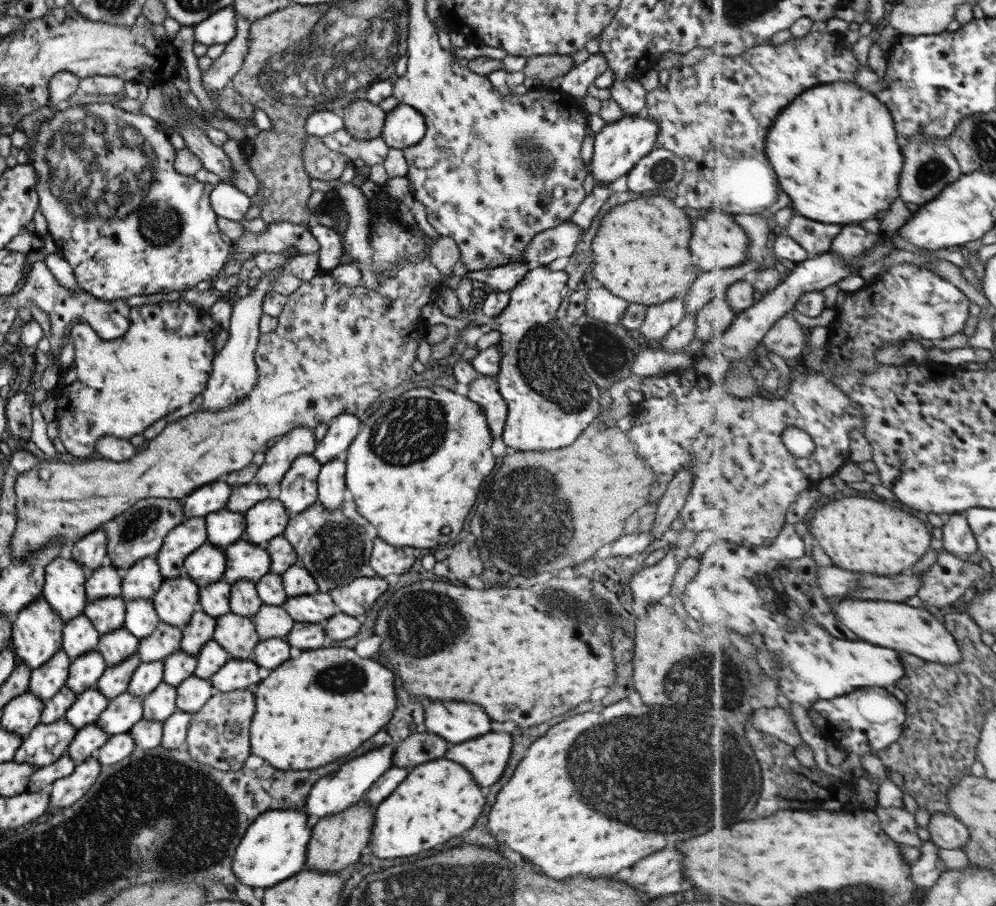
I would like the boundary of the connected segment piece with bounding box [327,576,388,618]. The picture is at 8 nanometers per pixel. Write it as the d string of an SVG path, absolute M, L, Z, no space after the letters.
M359 577L341 586L332 588L327 593L332 598L333 604L339 613L347 616L361 618L364 610L387 590L388 584L382 577Z

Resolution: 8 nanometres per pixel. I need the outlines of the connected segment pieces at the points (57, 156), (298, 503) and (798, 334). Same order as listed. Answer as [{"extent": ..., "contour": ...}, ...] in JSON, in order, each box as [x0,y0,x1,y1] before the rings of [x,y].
[{"extent":[25,100,232,301],"contour":[[[100,100],[94,101],[93,104],[83,102],[83,104],[75,104],[71,107],[62,107],[62,111],[41,121],[38,132],[25,149],[29,162],[38,174],[38,184],[35,186],[38,201],[37,210],[45,217],[48,234],[52,238],[56,252],[71,266],[73,277],[80,290],[93,298],[109,301],[131,296],[187,291],[193,289],[198,282],[213,282],[216,276],[221,273],[223,264],[229,259],[229,252],[232,248],[231,242],[225,239],[217,229],[218,217],[210,208],[209,192],[214,186],[199,183],[193,179],[193,176],[181,175],[173,169],[176,150],[167,141],[163,130],[153,118],[139,112],[121,110],[112,103]]]},{"extent":[277,454,321,516],"contour":[[[309,454],[297,455],[279,483],[277,500],[289,516],[305,512],[317,501],[317,475],[321,464]]]},{"extent":[763,311,807,360],"contour":[[[790,311],[783,318],[777,320],[773,328],[765,335],[763,351],[777,354],[782,359],[793,360],[801,355],[807,342],[807,336],[803,332],[803,325],[795,320]]]}]

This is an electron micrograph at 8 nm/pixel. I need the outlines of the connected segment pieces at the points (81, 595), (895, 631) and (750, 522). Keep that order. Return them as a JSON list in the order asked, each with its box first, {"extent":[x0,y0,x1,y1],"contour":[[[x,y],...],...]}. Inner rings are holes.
[{"extent":[41,555,86,624],"contour":[[[68,555],[53,558],[43,568],[41,596],[49,604],[49,608],[57,612],[63,624],[81,615],[85,608],[86,576],[81,564],[71,560]]]},{"extent":[837,600,964,664],"contour":[[[845,600],[837,606],[837,616],[851,632],[855,632],[877,646],[918,656],[925,661],[957,664],[964,659],[963,646],[957,636],[946,628],[942,616],[930,607],[915,608],[901,602],[873,602],[873,600]]]},{"extent":[627,365,867,545],"contour":[[[801,365],[798,367],[797,376],[801,374],[801,378],[796,378],[793,382],[793,392],[789,392],[789,396],[785,400],[773,400],[770,396],[765,396],[763,394],[755,394],[747,397],[734,396],[726,385],[725,380],[715,380],[709,379],[704,375],[696,372],[695,369],[678,369],[674,372],[665,372],[662,374],[657,374],[655,376],[644,378],[640,385],[639,391],[641,391],[641,402],[632,405],[631,414],[637,419],[633,427],[627,431],[627,436],[631,441],[633,441],[635,451],[641,459],[645,460],[651,470],[655,472],[655,480],[649,488],[649,494],[647,494],[647,500],[659,500],[661,495],[665,492],[667,483],[673,478],[673,475],[681,469],[687,469],[693,473],[693,480],[689,484],[689,494],[685,498],[685,504],[681,506],[679,510],[679,519],[684,526],[684,534],[687,538],[697,544],[704,539],[713,538],[727,540],[738,545],[771,545],[773,540],[777,539],[777,536],[781,534],[781,529],[785,526],[785,520],[787,520],[787,510],[791,507],[791,504],[795,503],[799,494],[803,490],[815,488],[819,484],[820,480],[823,478],[829,478],[837,474],[840,468],[847,462],[851,461],[852,458],[852,433],[854,431],[860,431],[861,433],[866,433],[867,424],[867,413],[865,413],[864,408],[861,405],[857,405],[849,394],[837,387],[833,381],[829,381],[829,378],[823,374],[822,371],[813,371],[809,366]],[[789,426],[793,428],[801,428],[805,430],[807,434],[813,437],[815,440],[815,452],[811,454],[811,458],[797,458],[793,456],[793,452],[789,452],[789,448],[785,448],[784,436],[783,434],[788,431]]]}]

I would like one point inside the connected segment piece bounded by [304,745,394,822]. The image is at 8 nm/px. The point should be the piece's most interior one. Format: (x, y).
(337, 791)

